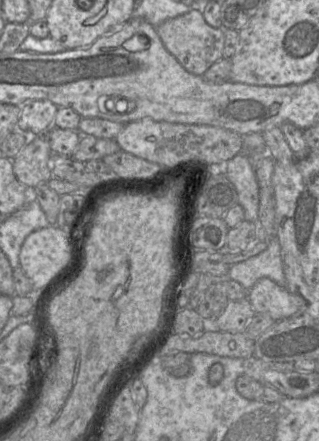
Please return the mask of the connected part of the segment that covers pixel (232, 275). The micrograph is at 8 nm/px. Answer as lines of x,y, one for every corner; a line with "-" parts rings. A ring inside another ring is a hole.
278,237
272,238
267,248
247,260
230,266
228,278
239,282
247,291
261,278
269,278
280,286
285,286
286,279

